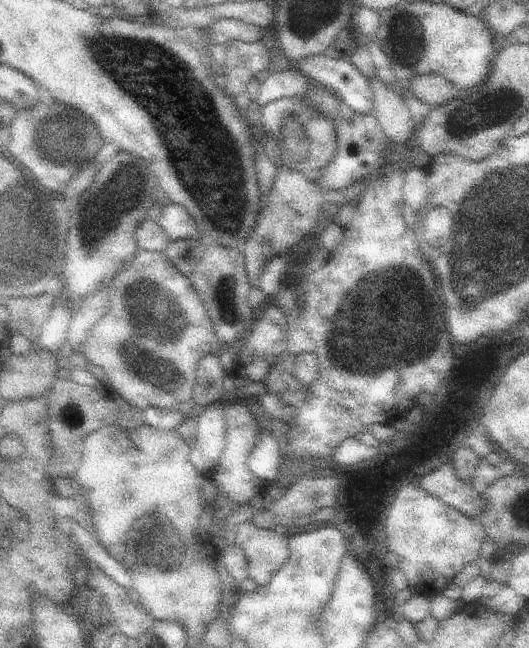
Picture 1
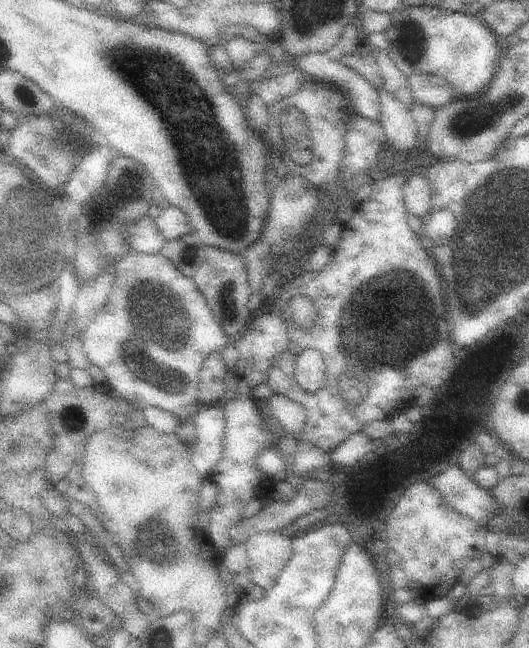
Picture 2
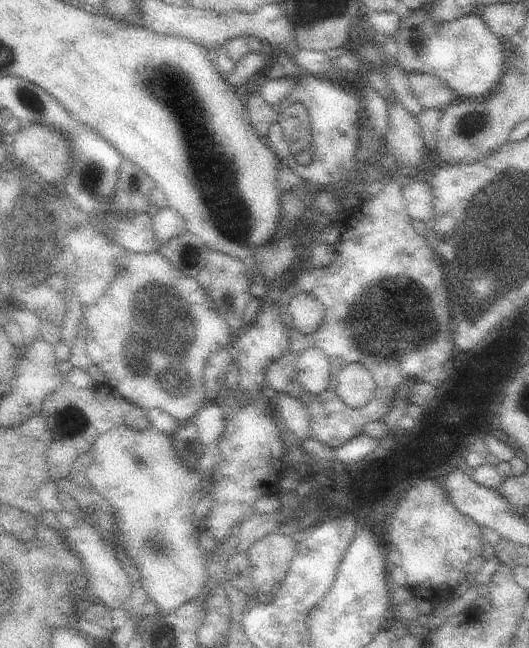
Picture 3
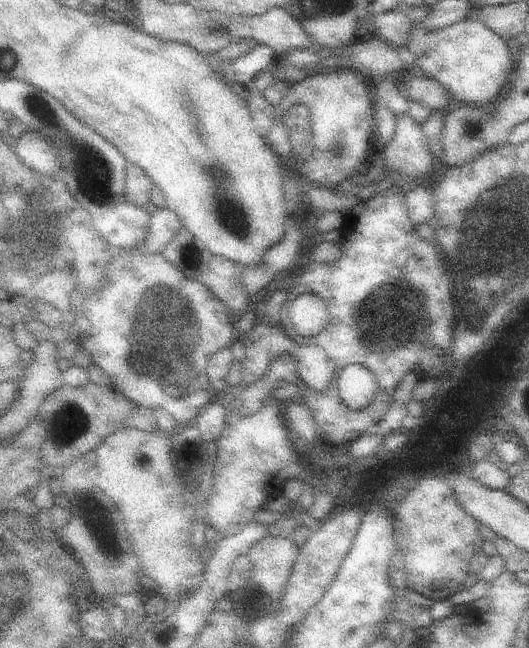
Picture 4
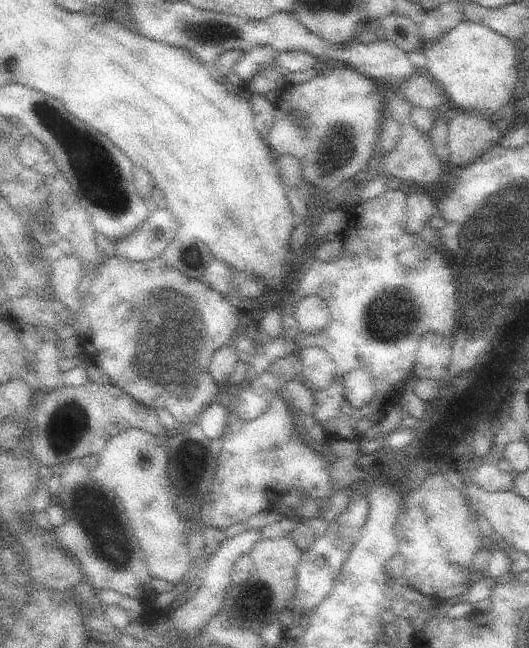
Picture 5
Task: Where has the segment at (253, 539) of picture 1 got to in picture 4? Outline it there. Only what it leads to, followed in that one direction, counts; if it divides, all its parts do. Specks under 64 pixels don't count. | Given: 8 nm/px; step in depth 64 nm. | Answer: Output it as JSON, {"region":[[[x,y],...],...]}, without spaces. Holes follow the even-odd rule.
{"region":[[[271,534],[255,542],[247,554],[253,564],[253,586],[259,590],[259,594],[269,596],[275,606],[277,596],[283,596],[283,592],[287,590],[297,554],[299,548],[293,544],[291,538],[275,538]]]}

